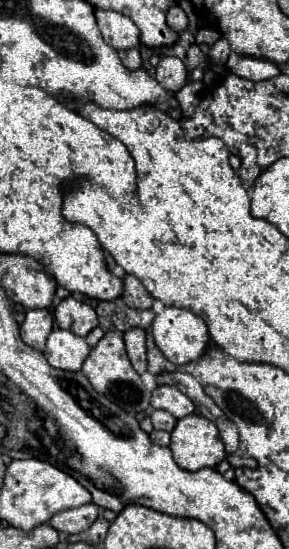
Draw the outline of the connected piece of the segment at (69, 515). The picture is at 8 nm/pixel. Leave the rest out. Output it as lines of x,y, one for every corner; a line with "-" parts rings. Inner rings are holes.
88,503
74,509
58,511
48,519
48,523
62,533
80,533
80,531
86,531
96,521
96,517
98,517
96,505

